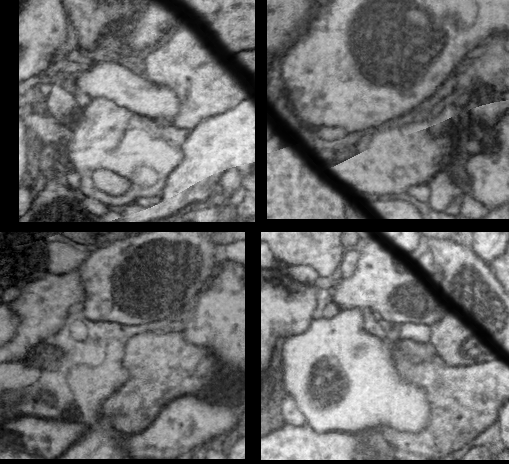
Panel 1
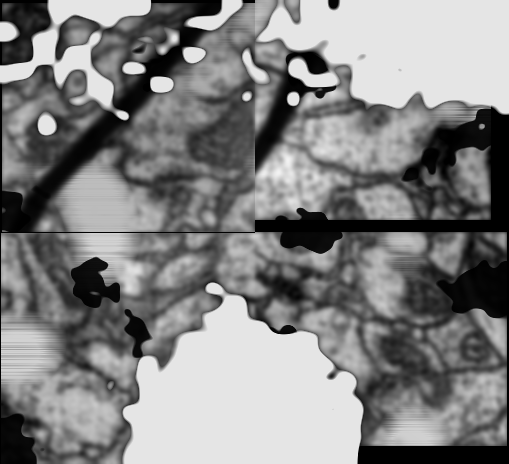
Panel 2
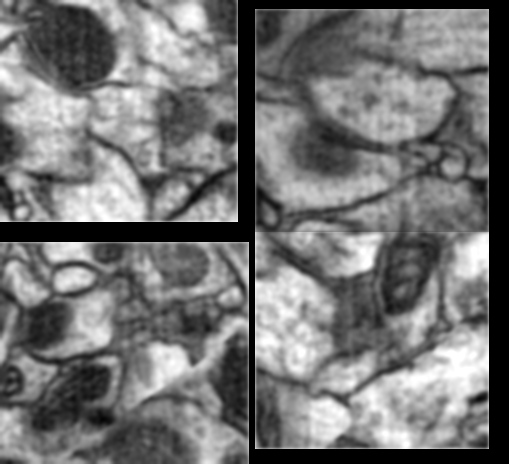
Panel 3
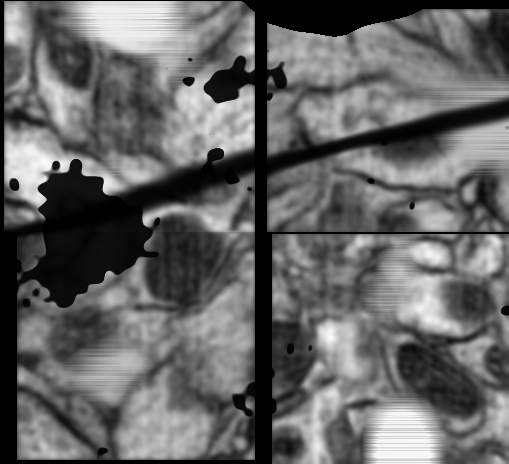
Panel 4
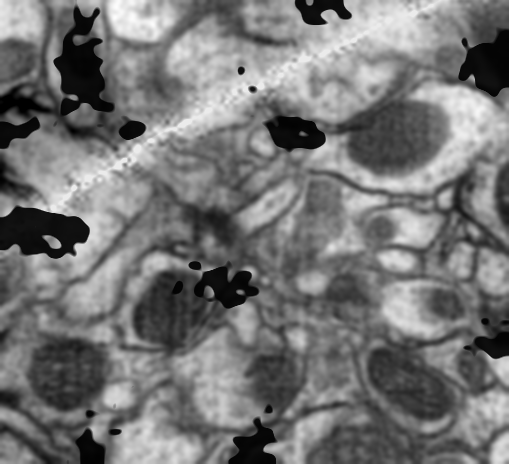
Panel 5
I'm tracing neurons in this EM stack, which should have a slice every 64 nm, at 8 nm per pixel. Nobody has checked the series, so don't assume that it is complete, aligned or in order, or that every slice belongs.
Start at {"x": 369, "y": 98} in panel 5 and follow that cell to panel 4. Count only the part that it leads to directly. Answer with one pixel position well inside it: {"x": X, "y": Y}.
{"x": 370, "y": 121}

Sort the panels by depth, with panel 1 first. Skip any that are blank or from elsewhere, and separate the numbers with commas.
1, 2, 3, 4, 5

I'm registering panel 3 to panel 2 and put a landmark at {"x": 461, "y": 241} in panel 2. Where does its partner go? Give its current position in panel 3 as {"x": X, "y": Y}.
{"x": 15, "y": 281}

